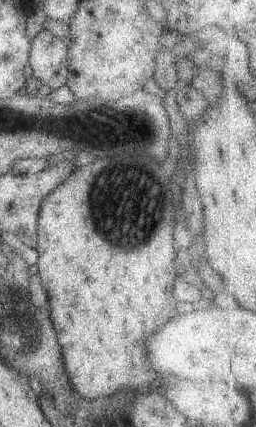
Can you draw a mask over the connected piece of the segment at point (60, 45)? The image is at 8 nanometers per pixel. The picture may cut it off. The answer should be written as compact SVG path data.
M42 29L30 42L28 65L32 77L51 90L66 85L69 70L65 40Z

